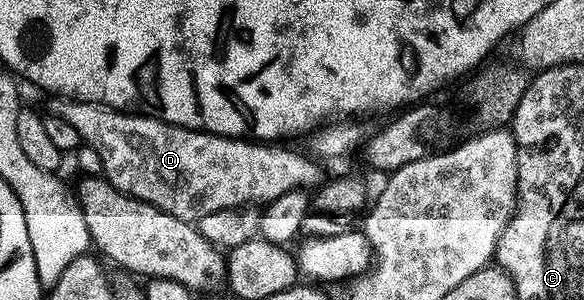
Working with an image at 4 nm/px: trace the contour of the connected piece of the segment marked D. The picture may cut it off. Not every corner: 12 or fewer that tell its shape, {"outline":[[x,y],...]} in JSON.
{"outline":[[55,97],[122,194],[197,221],[320,186],[314,158]]}

